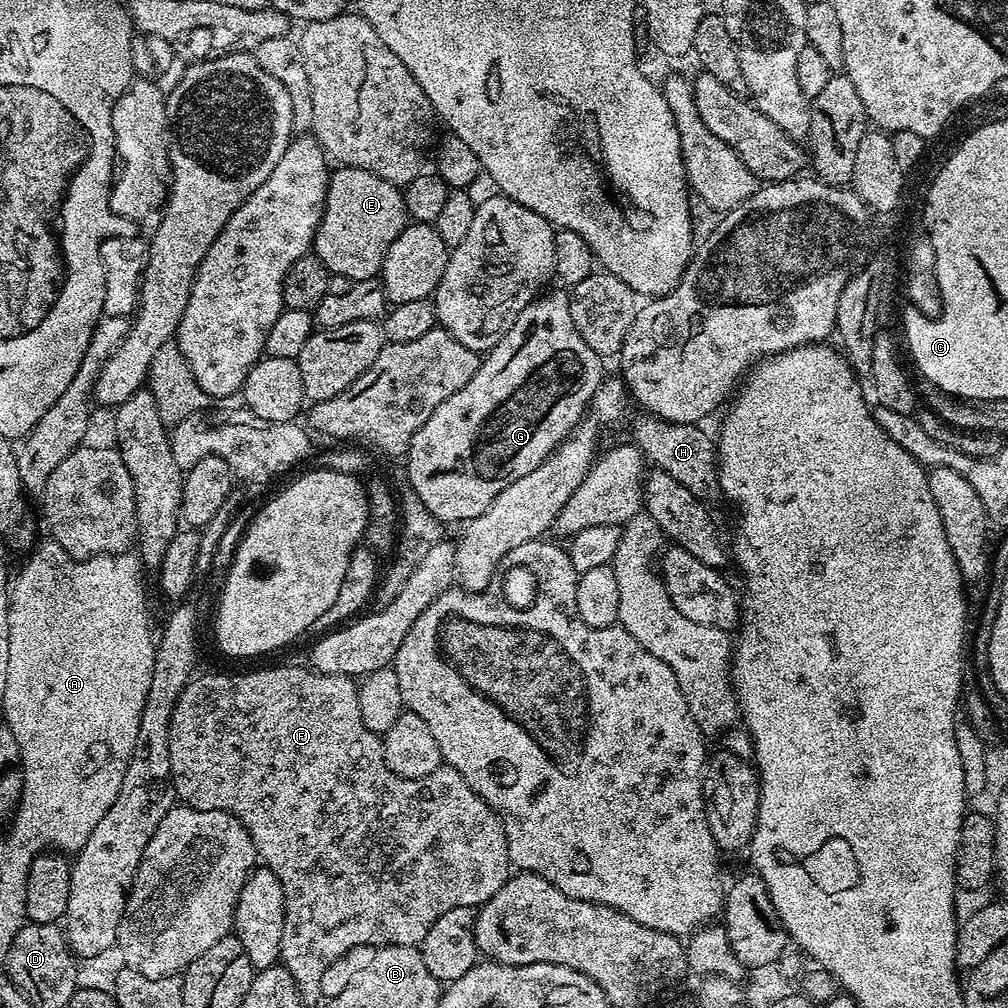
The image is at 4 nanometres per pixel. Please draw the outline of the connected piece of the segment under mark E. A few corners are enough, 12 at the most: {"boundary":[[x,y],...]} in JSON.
{"boundary":[[340,166],[315,255],[352,281],[406,227],[401,189]]}

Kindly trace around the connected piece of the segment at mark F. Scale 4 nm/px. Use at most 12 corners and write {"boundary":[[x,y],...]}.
{"boundary":[[353,677],[188,681],[181,805],[248,829],[305,1005],[510,875],[458,770],[402,778]]}

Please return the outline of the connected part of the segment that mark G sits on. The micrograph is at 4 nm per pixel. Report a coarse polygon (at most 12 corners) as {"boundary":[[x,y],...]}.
{"boundary":[[537,295],[414,434],[406,480],[467,522],[584,419],[602,357]]}

